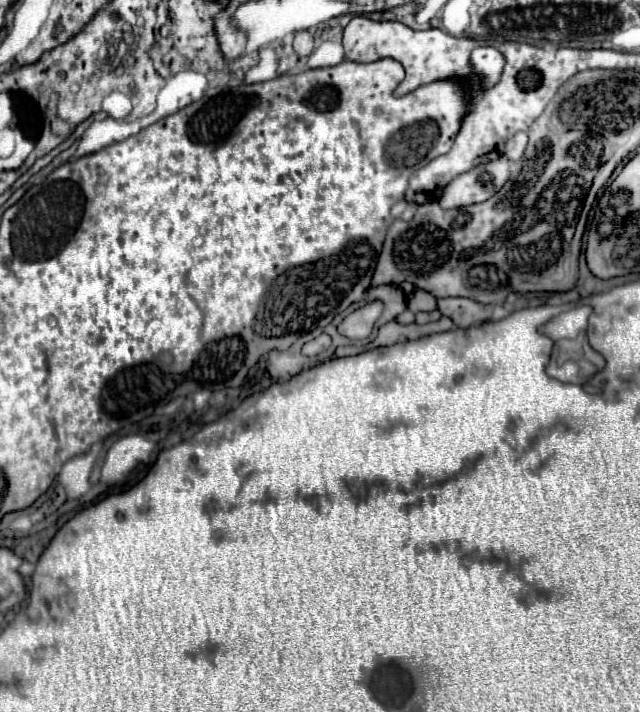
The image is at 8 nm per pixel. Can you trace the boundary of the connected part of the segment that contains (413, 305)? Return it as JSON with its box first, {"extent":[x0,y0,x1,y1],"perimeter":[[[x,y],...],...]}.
{"extent":[409,289,437,313],"perimeter":[[[417,289],[413,299],[409,299],[409,309],[413,313],[419,313],[419,311],[435,311],[437,309],[437,297],[433,297],[429,291],[423,291],[423,289]]]}

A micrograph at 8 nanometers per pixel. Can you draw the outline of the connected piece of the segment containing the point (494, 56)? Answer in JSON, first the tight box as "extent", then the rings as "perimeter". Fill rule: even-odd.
{"extent":[471,47,505,85],"perimeter":[[[477,47],[471,53],[471,63],[473,63],[475,71],[485,77],[485,83],[493,85],[493,83],[497,83],[501,71],[503,71],[505,58],[495,47]]]}

